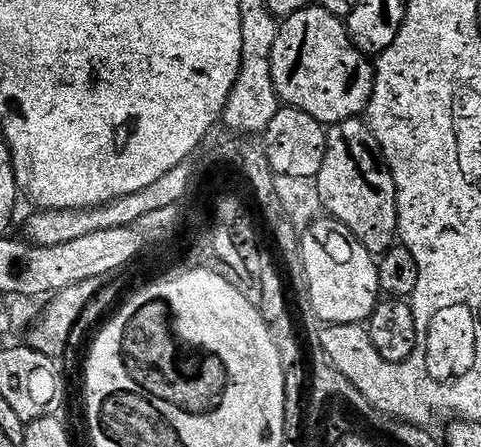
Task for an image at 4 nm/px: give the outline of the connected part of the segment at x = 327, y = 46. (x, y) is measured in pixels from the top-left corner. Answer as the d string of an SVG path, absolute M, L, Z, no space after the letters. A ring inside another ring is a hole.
M326 17L307 27L306 34L302 37L302 54L299 55L294 69L286 65L286 49L283 45L278 43L273 51L273 76L277 81L277 95L287 106L303 109L323 123L345 121L346 118L353 118L366 111L373 91L375 66L351 44L346 26L341 20L338 22L334 17Z

